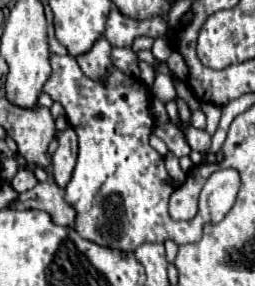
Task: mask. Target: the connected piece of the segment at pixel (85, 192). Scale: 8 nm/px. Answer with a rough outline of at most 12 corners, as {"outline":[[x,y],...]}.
{"outline":[[51,54],[43,92],[79,156],[65,188],[83,238],[127,252],[199,240],[239,190],[209,176],[195,220],[149,144],[151,92]]}

